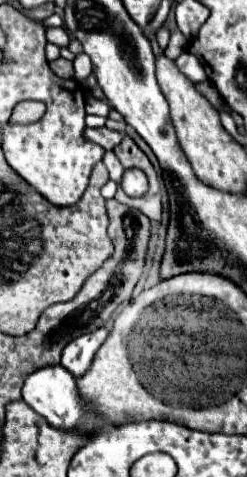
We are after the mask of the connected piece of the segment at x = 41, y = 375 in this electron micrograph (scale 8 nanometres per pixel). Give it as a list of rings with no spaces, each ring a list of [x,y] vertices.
[[[48,365],[48,367],[40,367],[34,373],[30,373],[24,381],[24,387],[22,387],[22,399],[36,413],[46,417],[52,427],[72,429],[78,423],[82,423],[84,417],[86,417],[86,407],[84,407],[84,401],[78,395],[76,379],[62,365]]]

